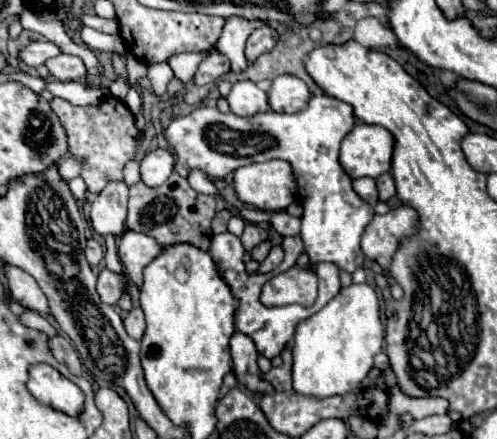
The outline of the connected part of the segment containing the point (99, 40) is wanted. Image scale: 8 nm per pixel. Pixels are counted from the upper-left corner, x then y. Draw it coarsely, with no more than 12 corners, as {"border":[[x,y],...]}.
{"border":[[88,26],[80,28],[80,38],[92,50],[122,54],[124,42],[116,34],[104,34]]}

